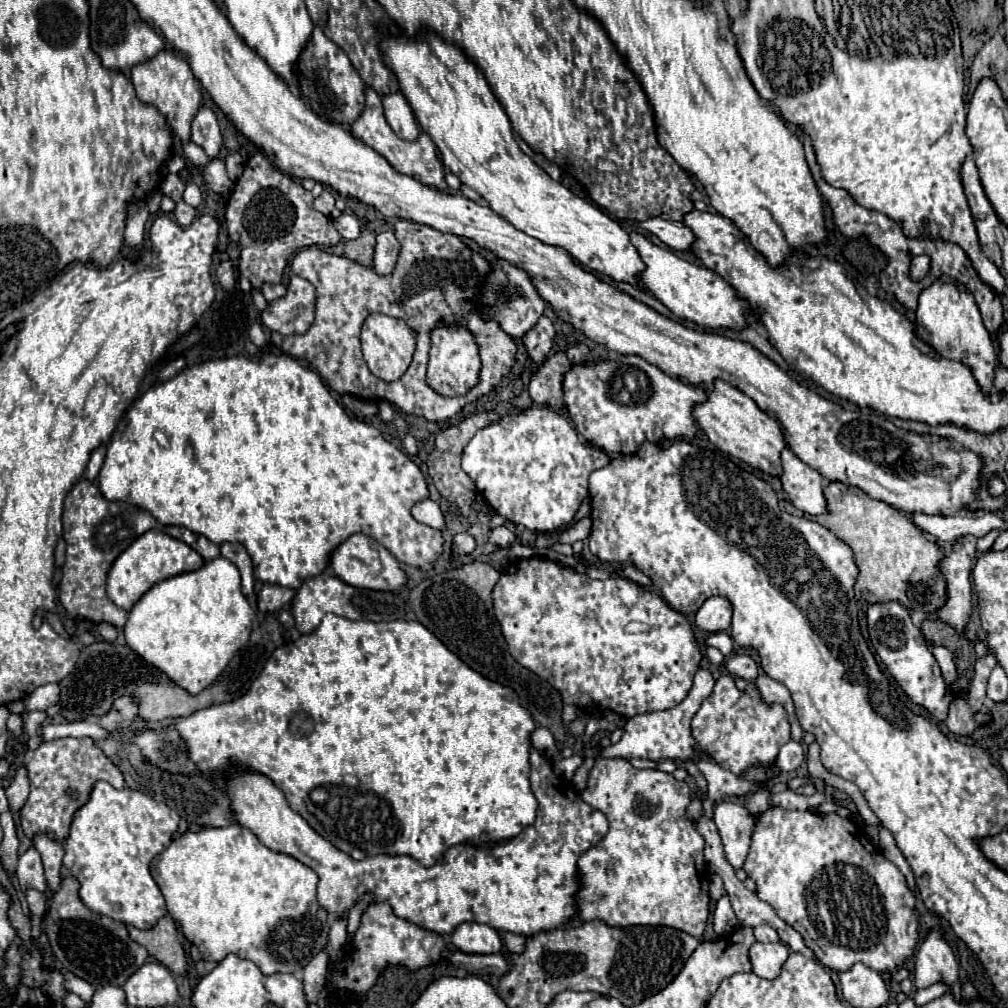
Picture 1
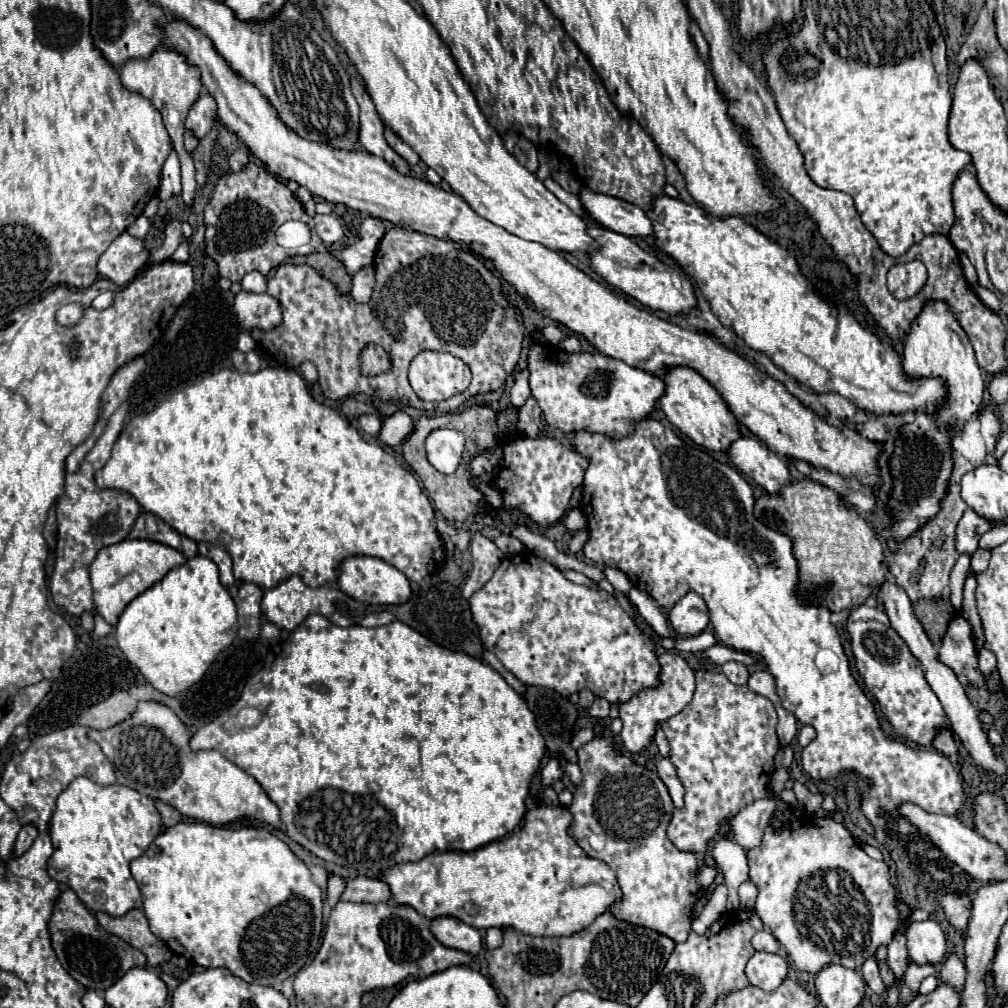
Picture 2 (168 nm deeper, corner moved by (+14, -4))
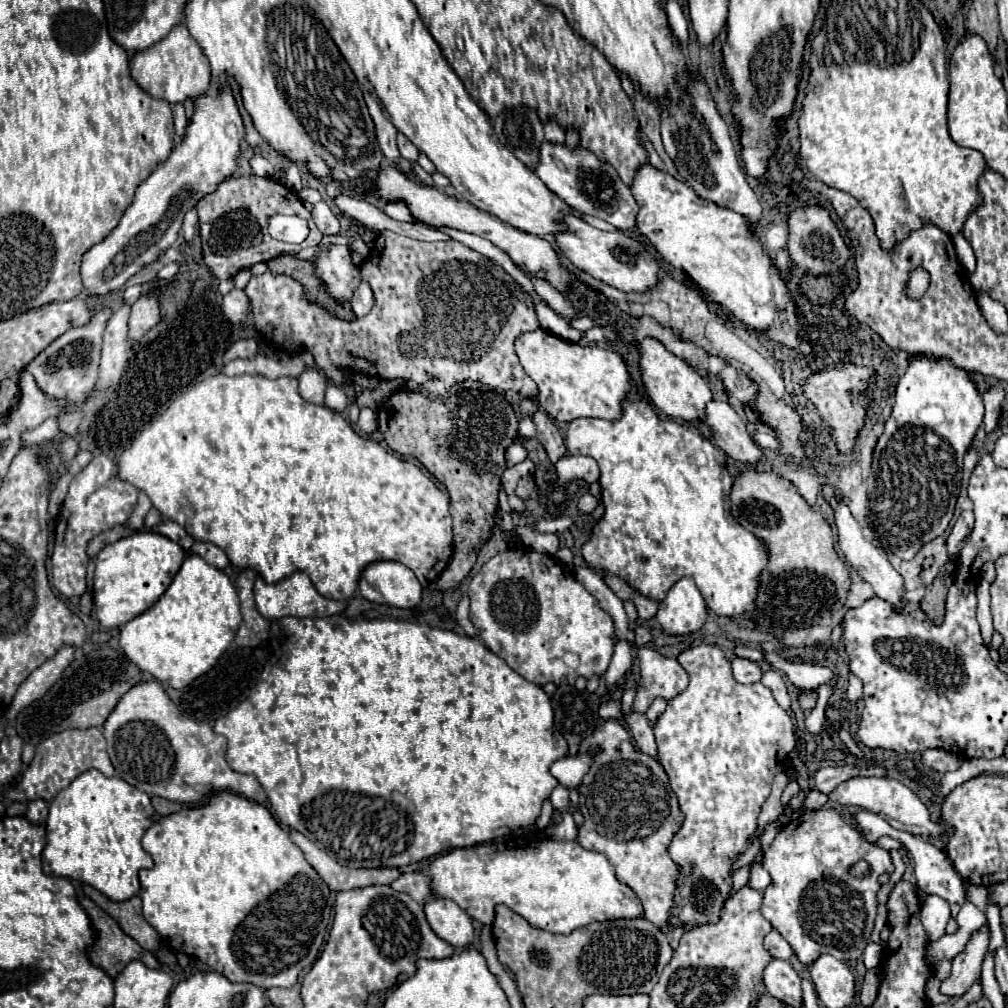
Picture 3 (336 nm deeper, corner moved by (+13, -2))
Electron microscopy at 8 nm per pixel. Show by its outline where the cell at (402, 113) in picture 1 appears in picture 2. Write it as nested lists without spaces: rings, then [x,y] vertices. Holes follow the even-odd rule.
[[[386,129],[384,131],[384,135],[386,135],[386,141],[388,141],[388,145],[402,157],[402,159],[406,159],[410,165],[416,165],[418,161],[420,161],[420,157],[412,151],[412,147],[410,145],[406,145],[398,135],[394,135],[390,129]]]

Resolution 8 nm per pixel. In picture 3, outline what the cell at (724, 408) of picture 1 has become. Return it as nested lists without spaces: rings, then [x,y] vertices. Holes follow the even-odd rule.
[[[645,339],[639,345],[639,355],[641,355],[639,365],[641,365],[643,383],[645,383],[645,389],[649,393],[649,399],[653,401],[653,405],[673,419],[703,421],[705,407],[709,401],[713,401],[713,395],[711,395],[707,381],[695,369],[691,369],[683,359],[669,353],[655,339]]]

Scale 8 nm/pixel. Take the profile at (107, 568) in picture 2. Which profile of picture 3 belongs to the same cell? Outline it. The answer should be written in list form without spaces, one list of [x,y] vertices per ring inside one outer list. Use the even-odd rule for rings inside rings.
[[[139,531],[101,549],[95,557],[93,587],[93,605],[99,623],[103,627],[119,627],[149,609],[153,601],[157,601],[157,597],[161,597],[161,593],[169,587],[183,559],[185,551],[177,543],[151,531]]]

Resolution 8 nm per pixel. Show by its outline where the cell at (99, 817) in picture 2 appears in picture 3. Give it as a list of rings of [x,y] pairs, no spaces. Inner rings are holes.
[[[101,771],[81,773],[67,789],[57,793],[49,805],[47,817],[47,847],[43,851],[43,871],[53,877],[67,877],[107,895],[111,901],[127,901],[139,895],[137,871],[143,867],[153,867],[153,859],[141,847],[145,831],[153,825],[155,809],[147,793],[133,789],[133,785],[121,781],[119,777],[105,777]]]

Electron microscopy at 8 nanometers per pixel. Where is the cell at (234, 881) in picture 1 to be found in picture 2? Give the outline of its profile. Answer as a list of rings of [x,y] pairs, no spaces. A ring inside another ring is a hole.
[[[192,821],[192,823],[176,823],[174,827],[164,829],[148,847],[148,851],[132,861],[132,877],[136,879],[140,893],[142,893],[142,901],[144,901],[144,913],[146,919],[152,927],[152,933],[156,937],[160,937],[162,941],[166,941],[170,947],[174,949],[184,949],[190,957],[192,963],[200,965],[200,967],[224,967],[228,971],[232,971],[232,975],[244,979],[246,983],[254,983],[254,985],[270,985],[270,987],[278,987],[284,979],[296,975],[306,961],[314,959],[316,951],[320,949],[320,939],[322,939],[322,889],[312,881],[310,877],[310,869],[304,861],[300,861],[294,851],[274,833],[270,833],[268,829],[260,829],[260,827],[252,827],[252,825],[228,825],[228,827],[216,827],[210,823],[200,823],[200,821]]]

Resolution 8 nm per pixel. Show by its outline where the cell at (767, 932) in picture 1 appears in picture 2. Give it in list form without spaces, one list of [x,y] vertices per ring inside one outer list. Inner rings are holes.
[[[758,931],[752,937],[752,945],[754,945],[756,951],[768,951],[768,953],[778,953],[780,951],[780,945],[770,931]]]

